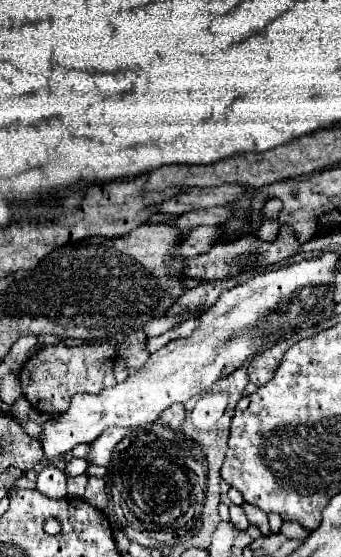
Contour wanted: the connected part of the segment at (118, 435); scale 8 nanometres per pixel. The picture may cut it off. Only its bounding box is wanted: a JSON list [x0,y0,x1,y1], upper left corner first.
[87,428,131,466]

